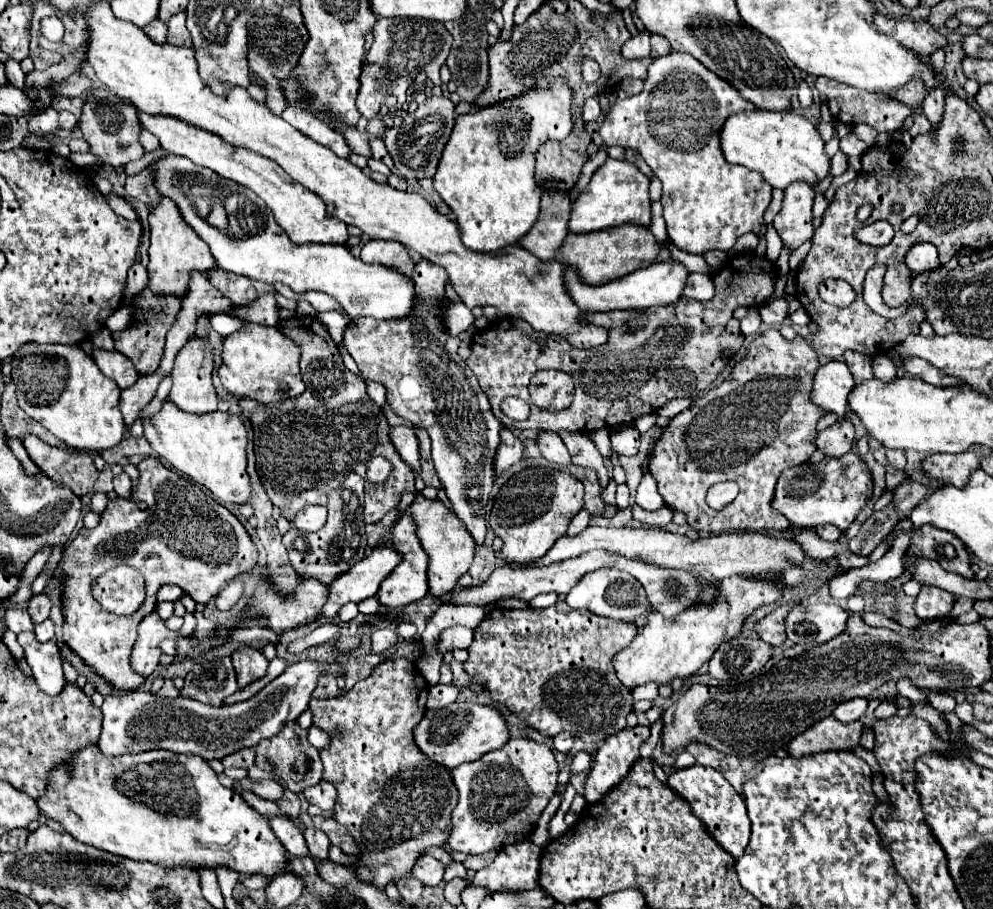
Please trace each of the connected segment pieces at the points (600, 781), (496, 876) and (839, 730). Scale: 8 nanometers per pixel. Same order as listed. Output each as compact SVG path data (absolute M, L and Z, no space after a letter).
M648 727L622 729L604 741L604 745L594 755L594 765L586 779L584 799L588 803L600 801L614 785L618 785L634 762L640 758L639 749L648 739Z
M528 841L506 845L488 867L476 871L472 881L474 885L486 885L492 891L534 889L538 887L540 853L542 849Z
M826 717L806 733L794 737L788 753L792 757L804 757L820 751L854 751L860 747L862 727L860 721L844 725L834 717Z

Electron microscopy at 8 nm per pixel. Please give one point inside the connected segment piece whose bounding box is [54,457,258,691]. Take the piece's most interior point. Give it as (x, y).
(183, 537)

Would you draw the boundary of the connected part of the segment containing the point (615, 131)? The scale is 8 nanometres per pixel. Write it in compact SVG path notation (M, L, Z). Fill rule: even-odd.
M672 51L670 55L652 61L652 65L648 67L648 77L644 81L644 91L636 97L616 101L600 127L600 137L604 145L620 145L624 149L640 151L654 175L662 181L660 201L664 207L668 237L676 247L688 253L728 253L734 247L736 239L748 231L754 231L758 237L764 237L766 229L762 227L762 215L770 203L772 187L762 179L760 173L750 171L742 165L728 165L722 159L718 143L718 131L722 127L722 121L726 121L728 115L744 109L756 107L750 101L744 101L730 83L714 75L710 69L704 69L702 63L698 63L694 57L688 57L688 53Z

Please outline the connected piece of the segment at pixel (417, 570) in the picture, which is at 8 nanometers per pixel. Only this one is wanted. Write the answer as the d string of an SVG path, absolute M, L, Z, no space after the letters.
M404 513L394 523L392 549L398 549L398 553L402 553L402 565L398 565L398 569L394 569L394 573L390 573L390 577L386 577L382 581L380 591L378 591L380 605L386 605L386 607L402 607L402 605L420 601L428 593L428 581L426 581L428 555L424 553L424 549L420 545L420 539L416 535L416 525L414 525L414 519L412 519L410 513Z

